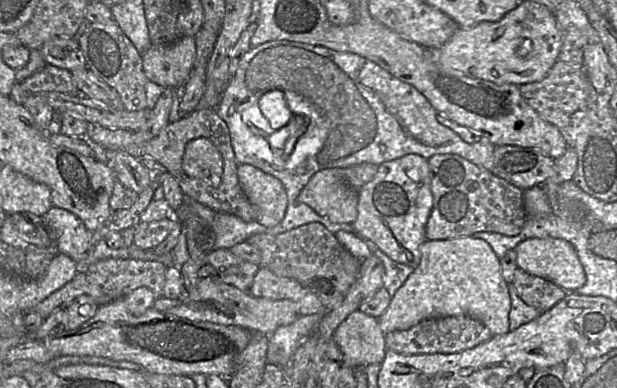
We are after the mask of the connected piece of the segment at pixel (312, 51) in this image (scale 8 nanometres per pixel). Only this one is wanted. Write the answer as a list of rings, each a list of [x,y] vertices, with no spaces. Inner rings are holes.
[[[274,40],[262,45],[252,47],[248,52],[246,52],[243,57],[237,62],[232,77],[229,84],[227,85],[220,103],[217,107],[218,116],[227,124],[227,127],[230,131],[231,143],[235,153],[236,160],[239,164],[248,164],[254,167],[257,167],[276,177],[284,186],[286,197],[287,197],[287,208],[285,215],[282,221],[275,225],[274,227],[266,227],[266,234],[270,235],[279,235],[295,229],[297,227],[310,224],[310,223],[320,223],[331,233],[335,234],[339,231],[345,231],[352,233],[352,224],[348,223],[334,223],[326,217],[318,215],[311,207],[304,203],[298,202],[298,195],[304,186],[310,181],[310,179],[318,172],[327,169],[333,168],[347,168],[353,165],[361,163],[374,163],[380,165],[384,162],[391,161],[400,157],[403,157],[408,154],[415,154],[426,159],[438,154],[454,154],[459,155],[470,162],[476,164],[479,167],[485,168],[491,172],[491,157],[493,156],[493,150],[496,146],[492,145],[486,137],[483,137],[480,142],[466,143],[463,141],[459,135],[457,135],[450,128],[442,125],[438,121],[438,113],[427,100],[427,98],[420,93],[413,86],[400,81],[399,79],[392,76],[386,70],[381,68],[376,63],[354,53],[349,52],[338,52],[323,46],[311,45],[308,43],[290,41],[290,40]],[[273,95],[281,95],[294,117],[293,122],[300,121],[300,124],[303,125],[304,134],[302,134],[298,141],[295,143],[292,151],[284,156],[284,153],[276,152],[271,148],[266,137],[268,134],[272,134],[275,130],[270,126],[269,121],[263,115],[261,109],[259,108],[259,101],[263,96],[272,97]]]

